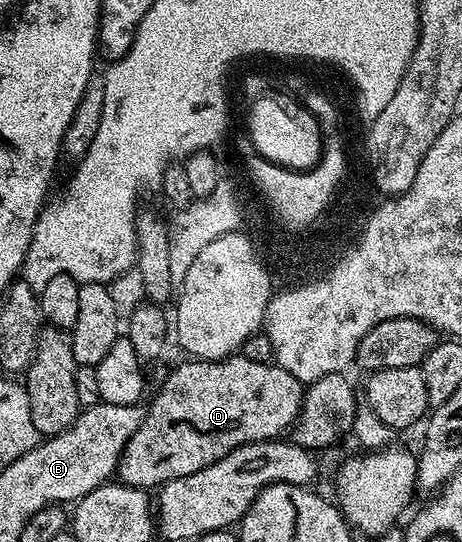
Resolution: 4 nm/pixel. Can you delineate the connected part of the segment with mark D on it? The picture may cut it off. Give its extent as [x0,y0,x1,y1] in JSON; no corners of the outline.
[115,353,306,489]

